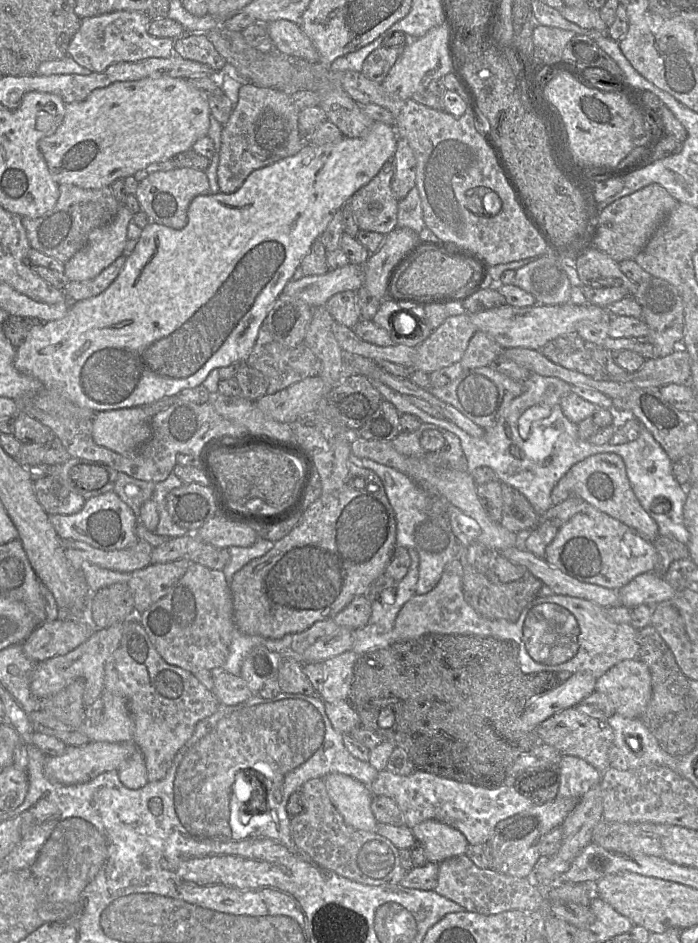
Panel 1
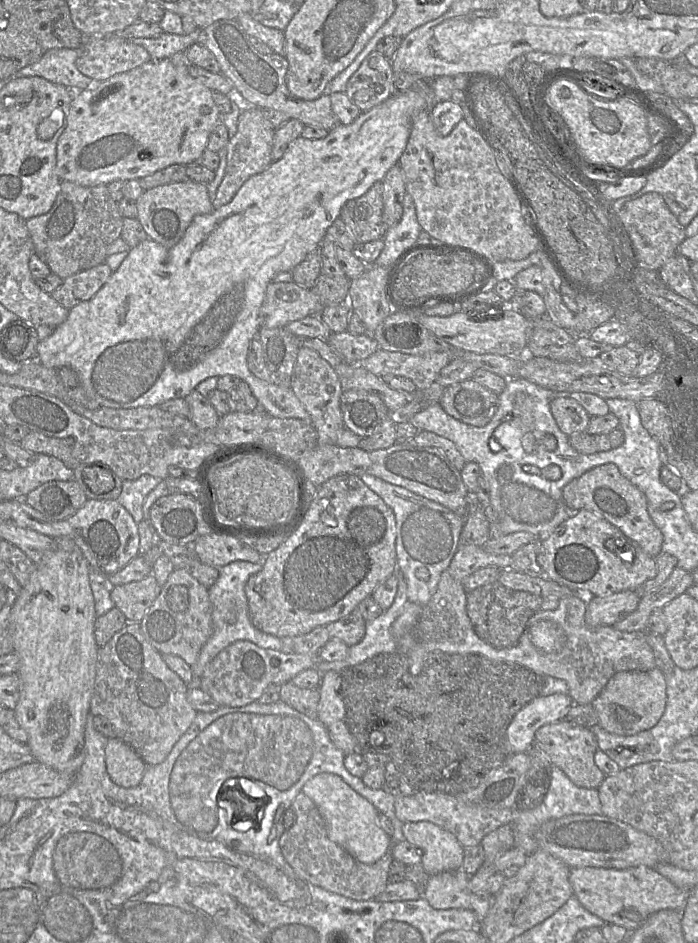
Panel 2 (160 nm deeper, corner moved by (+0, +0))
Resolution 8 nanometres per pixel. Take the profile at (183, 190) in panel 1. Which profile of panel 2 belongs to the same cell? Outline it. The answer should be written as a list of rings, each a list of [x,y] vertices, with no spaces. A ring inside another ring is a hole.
[[[181,181],[144,190],[136,200],[137,218],[148,237],[165,247],[175,246],[184,236],[193,218],[214,211],[207,186],[197,182]]]

